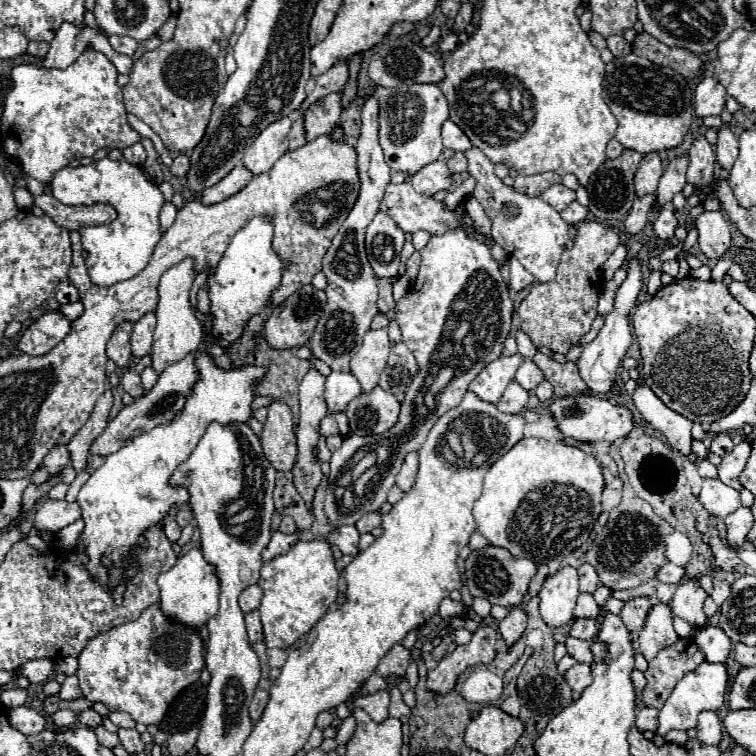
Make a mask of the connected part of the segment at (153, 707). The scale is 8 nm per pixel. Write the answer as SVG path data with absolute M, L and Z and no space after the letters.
M160 604L148 606L138 620L116 626L108 632L98 634L92 638L86 648L78 656L78 680L82 694L92 702L102 702L110 712L122 710L128 712L136 722L140 724L160 724L164 718L170 702L184 690L186 686L194 684L200 678L200 672L204 668L204 640L200 638L198 630L170 620L166 614L162 614Z

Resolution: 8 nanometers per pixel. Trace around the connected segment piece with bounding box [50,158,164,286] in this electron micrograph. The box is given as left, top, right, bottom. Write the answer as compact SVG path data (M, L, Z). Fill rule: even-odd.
M102 158L98 162L78 168L66 166L54 174L50 188L52 196L62 204L76 206L76 204L108 202L118 212L118 218L110 224L90 226L80 230L82 248L88 250L86 258L88 274L96 286L112 286L116 282L136 276L146 268L154 252L154 246L162 236L158 214L164 204L164 198L158 186L148 182L138 166L132 166L126 160L114 162L110 158Z

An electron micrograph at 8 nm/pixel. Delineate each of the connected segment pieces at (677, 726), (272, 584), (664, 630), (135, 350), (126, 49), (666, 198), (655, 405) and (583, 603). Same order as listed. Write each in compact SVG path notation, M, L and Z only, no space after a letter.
M702 662L696 670L688 672L672 690L670 698L666 700L666 704L660 710L658 716L658 734L664 736L670 730L690 730L696 728L698 724L698 714L704 710L718 710L724 704L724 692L726 692L726 682L728 682L728 674L726 674L726 666L724 664L708 664Z
M300 540L290 552L264 562L258 586L264 590L260 616L266 648L292 648L336 602L338 576L330 544L324 540Z
M656 604L648 618L646 618L646 624L640 632L640 652L644 654L644 658L650 662L652 658L656 658L656 654L666 648L666 646L672 646L674 642L678 640L674 628L672 628L672 612L666 604Z
M154 312L144 314L144 316L134 324L134 332L132 332L130 344L132 344L132 354L134 354L136 358L142 358L142 356L150 354L154 326L156 326L156 316L154 316Z
M110 36L110 44L118 54L124 54L124 56L132 56L138 48L138 42L130 36Z
M686 156L674 158L668 164L664 176L660 178L658 190L656 190L656 200L658 200L656 208L664 206L666 202L670 202L676 192L682 192L682 188L686 184L686 168L688 168L688 158Z
M638 384L632 398L634 398L636 408L642 412L644 420L654 430L662 432L666 436L666 440L670 442L670 446L676 446L676 450L682 452L684 456L688 456L692 452L690 450L692 422L688 418L670 410L646 384Z
M580 594L578 596L578 604L574 610L576 618L596 618L598 616L598 604L594 602L592 594Z

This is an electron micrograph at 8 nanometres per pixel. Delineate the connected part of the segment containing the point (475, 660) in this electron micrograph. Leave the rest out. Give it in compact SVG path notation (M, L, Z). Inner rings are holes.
M480 626L472 640L464 646L458 646L454 652L446 654L434 670L428 672L428 682L426 686L432 692L446 694L454 688L458 676L468 668L476 664L490 664L496 654L496 640L498 632L490 626Z

